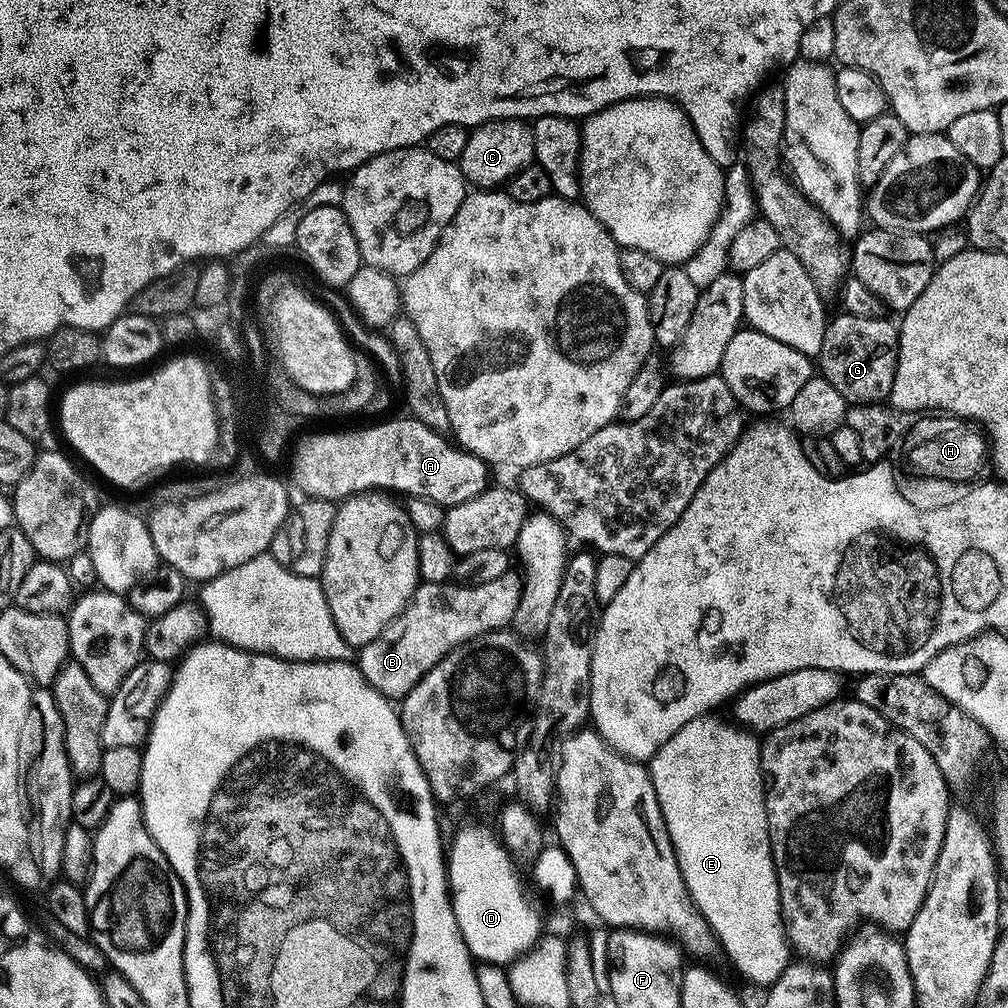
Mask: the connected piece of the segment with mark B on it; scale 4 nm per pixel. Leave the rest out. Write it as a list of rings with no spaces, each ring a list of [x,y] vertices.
[[[510,570],[502,574],[502,578],[494,578],[494,582],[485,584],[421,583],[408,605],[393,618],[386,630],[382,630],[374,642],[359,649],[360,672],[368,679],[370,686],[377,688],[383,696],[403,698],[454,649],[468,644],[475,636],[507,629],[518,608],[521,585],[521,573],[516,570]]]

